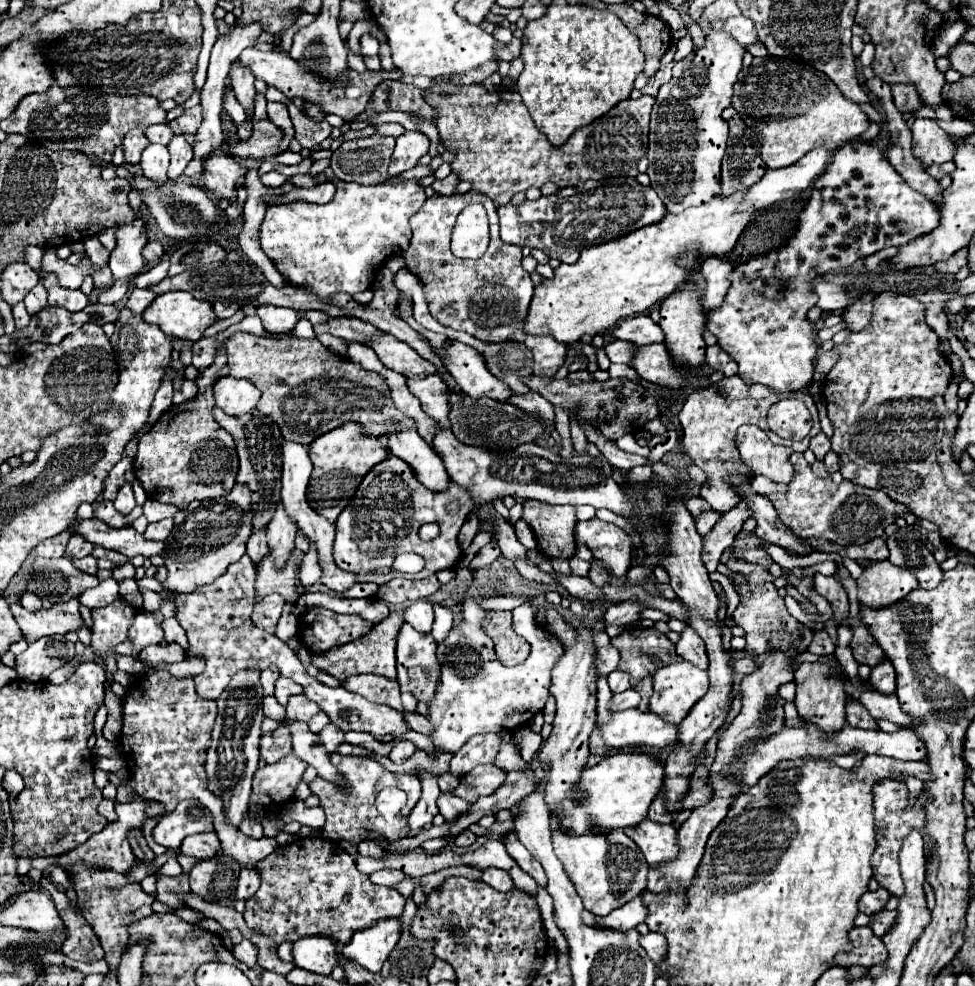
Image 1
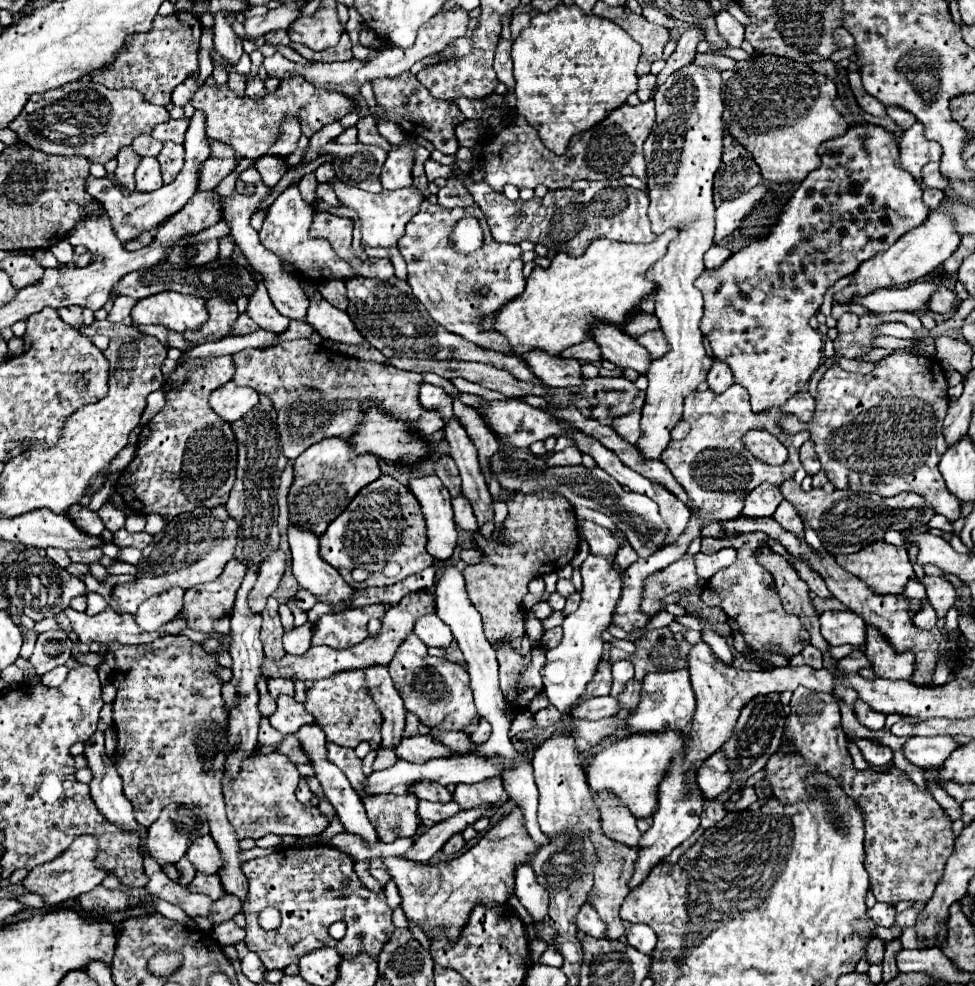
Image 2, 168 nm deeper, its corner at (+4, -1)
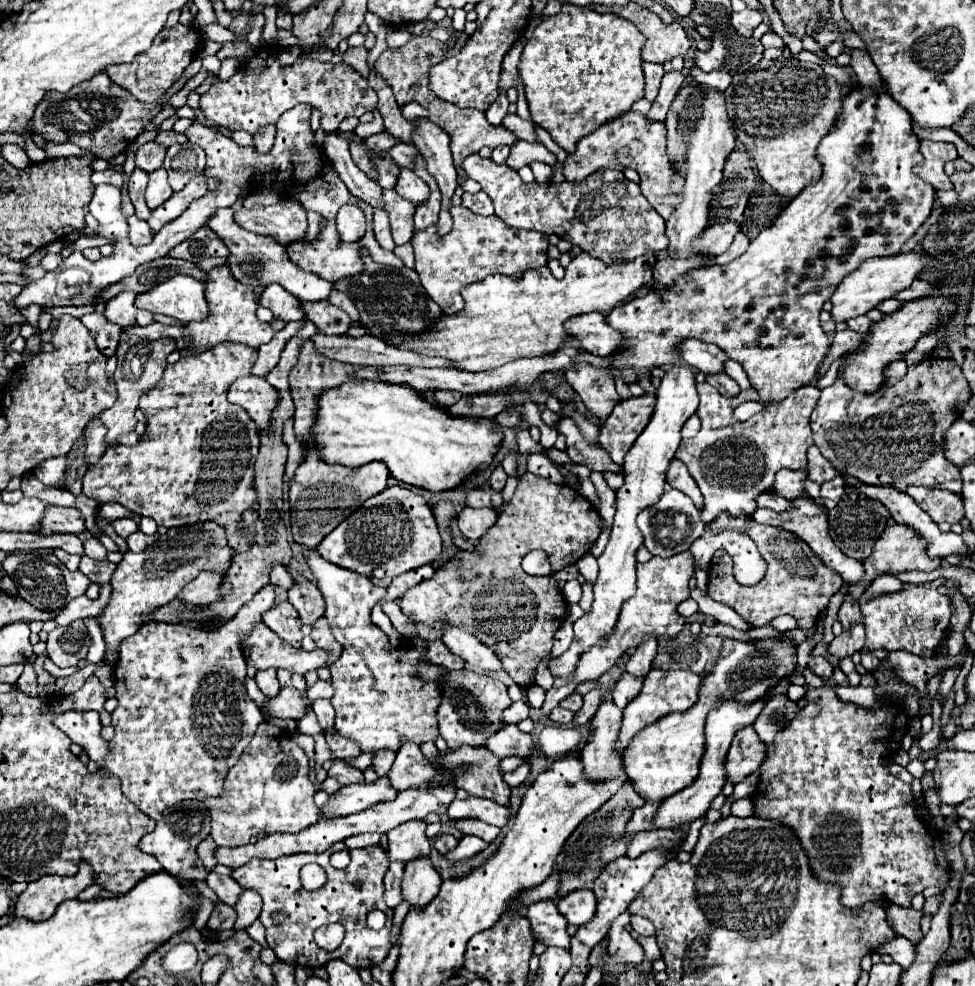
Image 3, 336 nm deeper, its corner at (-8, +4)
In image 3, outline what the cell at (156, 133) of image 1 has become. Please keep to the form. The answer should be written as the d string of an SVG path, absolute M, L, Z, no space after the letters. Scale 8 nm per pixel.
M148 141L146 145L142 145L136 153L136 167L144 169L144 171L154 171L158 167L162 167L164 155L166 155L166 147L160 147L156 141Z

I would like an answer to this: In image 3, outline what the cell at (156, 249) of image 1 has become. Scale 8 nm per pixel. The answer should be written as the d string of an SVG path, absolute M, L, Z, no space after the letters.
M136 215L128 217L128 225L130 225L130 241L132 245L146 245L154 239L154 233L150 229L150 225L142 219L136 219Z

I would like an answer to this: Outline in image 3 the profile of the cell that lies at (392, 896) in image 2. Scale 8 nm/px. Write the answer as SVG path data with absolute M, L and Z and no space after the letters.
M400 903L396 909L394 909L394 927L392 927L392 943L396 943L396 935L398 935L398 931L400 931L400 925L402 925L402 921L404 921L404 917L406 917L406 913L408 913L408 903Z

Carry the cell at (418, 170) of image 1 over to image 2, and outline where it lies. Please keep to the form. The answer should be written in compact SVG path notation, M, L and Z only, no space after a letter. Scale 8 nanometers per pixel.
M432 158L424 164L428 180L436 178L462 178L464 188L474 196L474 202L486 216L490 232L496 242L520 244L522 240L532 240L554 248L556 252L566 252L570 256L580 256L586 252L592 240L610 238L618 242L642 242L648 244L656 236L648 224L648 196L642 190L626 186L622 180L604 180L604 182L574 182L564 190L548 190L544 198L534 196L532 200L508 200L502 192L494 192L484 180L472 182L468 172L462 172L456 166L442 166Z

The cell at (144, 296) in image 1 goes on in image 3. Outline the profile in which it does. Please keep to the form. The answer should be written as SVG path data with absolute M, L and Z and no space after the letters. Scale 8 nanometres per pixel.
M122 291L118 293L114 299L110 299L106 303L106 309L104 309L104 315L110 323L116 323L120 327L126 327L126 325L136 325L136 307L134 307L134 299L136 299L136 293L132 291Z

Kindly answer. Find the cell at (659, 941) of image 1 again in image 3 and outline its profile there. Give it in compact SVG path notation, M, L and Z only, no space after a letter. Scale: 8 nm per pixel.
M638 915L632 917L632 929L638 931L640 935L654 935L654 933L656 933L652 921L646 919L646 917L638 917Z

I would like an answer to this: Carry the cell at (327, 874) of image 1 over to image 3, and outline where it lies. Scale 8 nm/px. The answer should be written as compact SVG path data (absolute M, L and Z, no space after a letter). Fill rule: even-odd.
M336 843L334 847L330 847L324 853L312 855L312 853L294 853L288 857L280 857L280 859L252 859L246 865L234 869L232 877L242 885L242 887L252 887L262 895L264 907L260 913L260 921L266 927L266 941L272 947L272 951L276 953L276 957L284 963L290 963L294 967L322 967L328 959L338 957L344 959L348 965L360 969L360 967L372 967L382 963L388 957L388 951L392 947L390 943L390 931L392 931L392 913L388 913L388 905L384 903L384 873L388 869L388 855L382 847L366 847L366 849L350 849L350 865L346 869L334 869L330 865L330 855L338 849L346 849L344 843ZM306 863L316 863L320 865L328 879L326 883L316 889L316 891L306 891L300 883L300 869ZM354 881L360 881L362 887L356 889ZM372 909L380 909L388 915L386 927L380 931L372 931L366 925L366 915ZM274 911L284 911L288 913L288 921L276 925L272 921L272 913ZM330 923L340 923L344 925L344 941L342 945L328 953L322 947L316 945L314 941L314 931L322 925L330 925Z

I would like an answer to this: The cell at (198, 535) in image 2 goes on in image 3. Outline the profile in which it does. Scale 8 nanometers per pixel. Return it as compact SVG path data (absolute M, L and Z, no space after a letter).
M216 521L196 523L188 527L168 529L158 541L142 553L124 553L124 559L118 563L112 575L112 595L110 603L102 611L100 625L106 639L104 659L118 659L118 645L122 639L130 637L142 623L140 615L150 613L152 609L172 601L178 591L196 579L200 571L228 571L232 565L232 549L228 547L226 531Z

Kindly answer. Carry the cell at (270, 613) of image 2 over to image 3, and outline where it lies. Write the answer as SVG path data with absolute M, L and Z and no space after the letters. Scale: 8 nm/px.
M280 601L276 607L272 607L268 613L264 613L264 625L270 627L280 639L288 641L292 647L300 647L302 641L302 623L296 613L296 609L290 605L290 601Z

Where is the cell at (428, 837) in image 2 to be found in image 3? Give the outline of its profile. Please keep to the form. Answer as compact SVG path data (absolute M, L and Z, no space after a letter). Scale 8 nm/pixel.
M420 855L406 863L402 897L414 907L424 907L436 895L436 891L440 889L440 883L442 883L442 877L434 869L430 857Z

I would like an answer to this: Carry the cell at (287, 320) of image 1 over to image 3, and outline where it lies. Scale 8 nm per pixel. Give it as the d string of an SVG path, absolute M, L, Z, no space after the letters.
M268 285L260 297L260 305L268 307L276 319L282 319L286 323L304 319L300 301L294 295L288 295L288 291L280 285Z

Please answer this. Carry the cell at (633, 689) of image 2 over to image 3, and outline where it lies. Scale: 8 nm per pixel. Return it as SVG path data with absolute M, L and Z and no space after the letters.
M624 673L622 679L620 679L620 683L616 683L616 687L612 691L616 707L624 709L642 691L642 683L644 683L642 677L634 677L634 675Z

